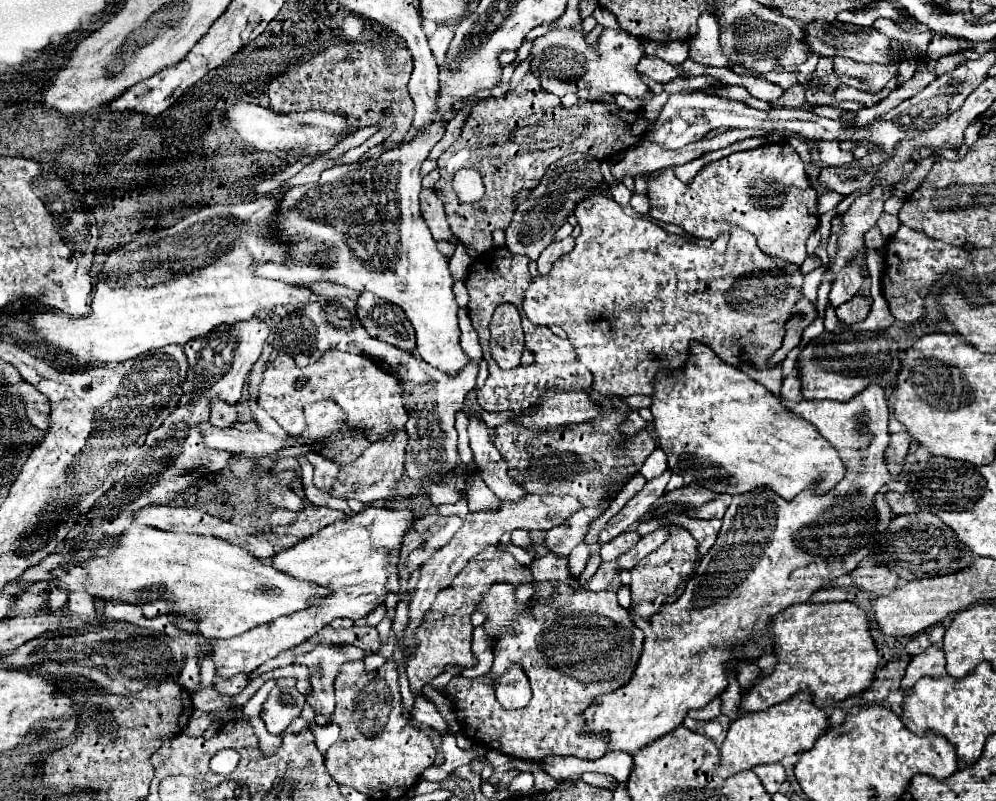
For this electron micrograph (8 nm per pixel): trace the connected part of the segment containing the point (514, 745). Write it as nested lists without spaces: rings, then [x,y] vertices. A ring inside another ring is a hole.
[[[533,581],[531,585],[535,587],[535,595],[533,595],[525,605],[517,605],[515,591],[517,591],[519,585],[515,585],[515,583],[493,583],[493,585],[481,595],[481,599],[479,599],[479,603],[477,603],[477,611],[485,613],[485,617],[487,617],[485,623],[483,623],[483,629],[485,629],[485,633],[493,639],[493,667],[491,667],[491,671],[489,671],[487,675],[481,675],[481,677],[477,677],[477,679],[467,679],[467,677],[463,677],[463,675],[455,675],[455,677],[443,687],[441,693],[443,693],[445,697],[451,697],[457,723],[463,727],[465,737],[469,737],[471,741],[477,741],[477,745],[483,747],[483,749],[487,749],[487,751],[499,751],[499,753],[505,753],[505,755],[509,755],[509,757],[527,759],[527,761],[541,761],[541,759],[547,757],[547,755],[573,755],[573,757],[591,759],[591,761],[593,761],[593,759],[599,759],[599,757],[605,755],[607,743],[605,743],[605,739],[601,739],[601,737],[581,737],[581,731],[583,731],[581,713],[583,713],[583,709],[587,709],[587,707],[593,703],[593,699],[595,699],[597,695],[611,693],[611,691],[619,689],[621,685],[625,685],[625,683],[629,681],[629,677],[631,677],[631,673],[633,673],[633,669],[635,669],[635,665],[637,665],[637,659],[639,659],[639,655],[641,655],[643,631],[637,629],[635,623],[629,619],[627,609],[623,609],[623,607],[617,603],[617,593],[615,593],[615,591],[605,589],[605,591],[601,591],[601,593],[591,593],[591,591],[587,591],[587,589],[573,589],[571,585],[567,585],[567,583],[563,583],[563,581]],[[513,663],[515,663],[515,665],[521,665],[523,671],[525,671],[525,675],[529,677],[529,681],[531,681],[532,697],[527,707],[523,707],[523,709],[513,709],[513,711],[505,711],[505,709],[497,703],[497,697],[495,697],[495,687],[497,687],[495,677],[503,675]]]

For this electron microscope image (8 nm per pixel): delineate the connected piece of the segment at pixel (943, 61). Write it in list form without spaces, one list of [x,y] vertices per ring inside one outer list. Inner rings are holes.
[[[959,55],[943,56],[937,61],[934,73],[938,77],[939,75],[951,72],[957,65],[963,65],[967,61],[968,59]]]

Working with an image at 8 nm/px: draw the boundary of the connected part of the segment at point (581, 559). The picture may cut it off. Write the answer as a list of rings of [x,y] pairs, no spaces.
[[[579,543],[573,553],[569,555],[569,571],[573,577],[579,577],[581,571],[585,569],[585,563],[587,563],[587,557],[589,557],[589,547],[585,543]]]

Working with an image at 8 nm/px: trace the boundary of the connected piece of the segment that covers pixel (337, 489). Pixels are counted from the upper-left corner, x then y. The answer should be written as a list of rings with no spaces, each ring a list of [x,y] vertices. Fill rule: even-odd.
[[[399,431],[389,435],[387,439],[375,441],[363,455],[361,459],[353,461],[351,465],[345,465],[339,469],[339,477],[333,485],[333,495],[343,497],[343,499],[357,499],[365,505],[371,505],[381,499],[389,499],[397,485],[403,481],[405,471],[403,471],[403,461],[405,461],[405,445],[407,445],[407,433]]]

